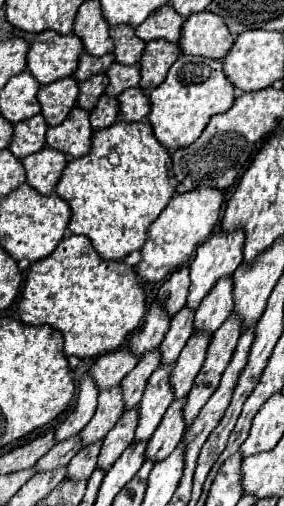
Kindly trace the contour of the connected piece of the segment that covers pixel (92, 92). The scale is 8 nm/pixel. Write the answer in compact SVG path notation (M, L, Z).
M96 74L96 76L90 76L88 80L80 82L80 96L78 96L78 106L80 108L86 108L86 110L92 110L98 102L98 98L104 94L106 86L108 86L108 76L106 74Z

